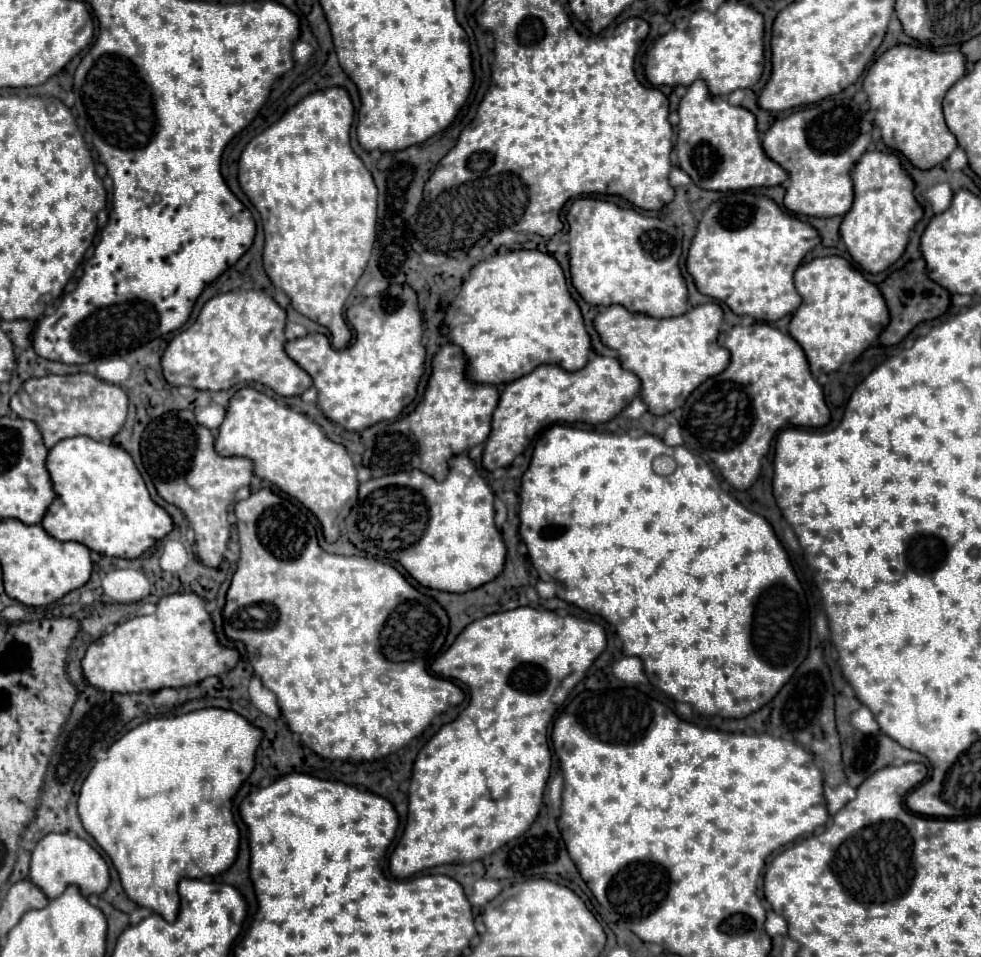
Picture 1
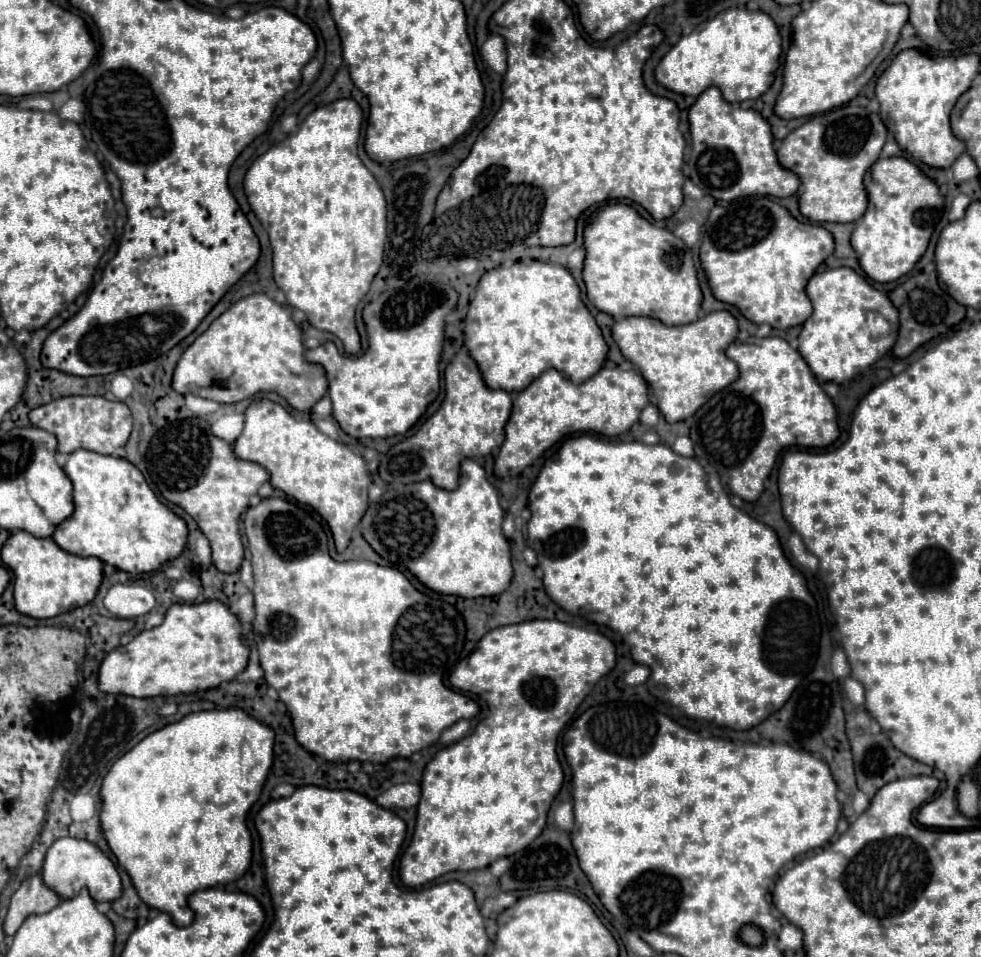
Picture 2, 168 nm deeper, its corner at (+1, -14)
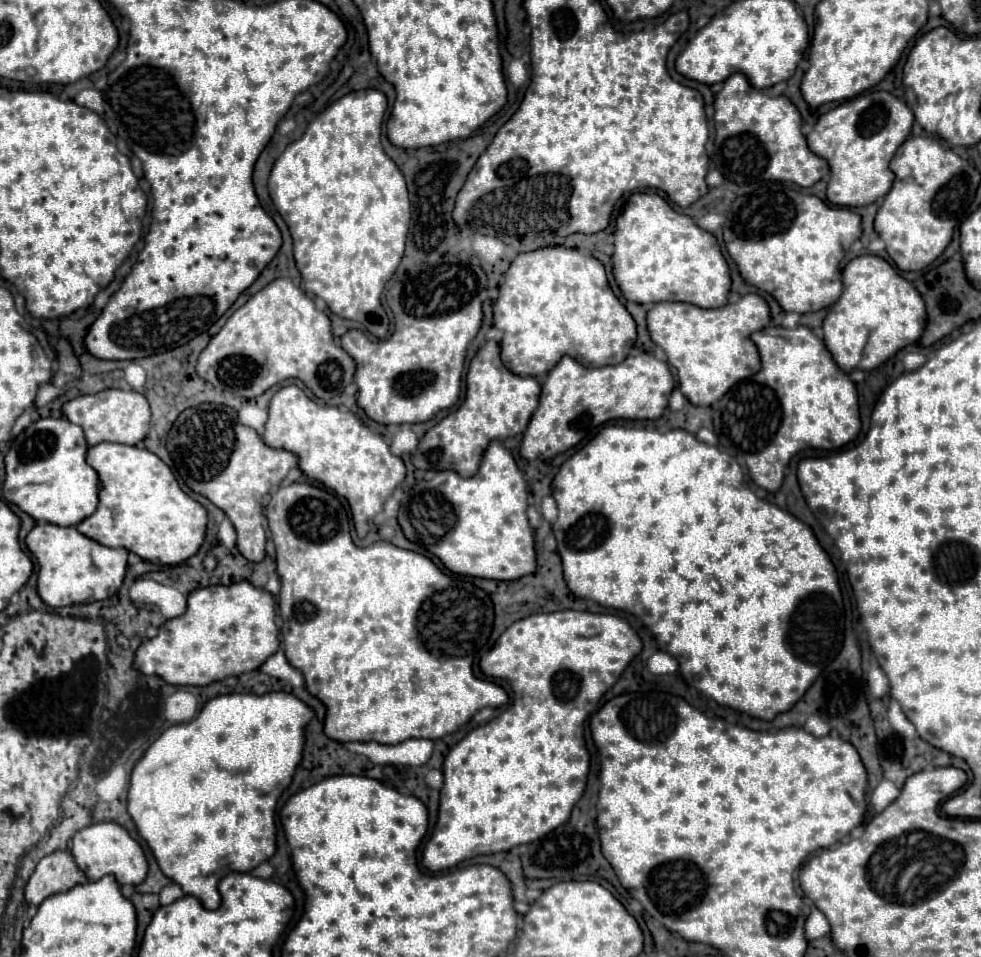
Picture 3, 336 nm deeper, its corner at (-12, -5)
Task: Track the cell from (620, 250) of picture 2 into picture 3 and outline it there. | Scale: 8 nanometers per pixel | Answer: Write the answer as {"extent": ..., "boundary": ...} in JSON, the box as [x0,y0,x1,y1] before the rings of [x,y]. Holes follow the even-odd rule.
{"extent":[612,192,732,308],"boundary":[[[636,192],[626,200],[626,206],[616,220],[612,262],[614,262],[614,276],[620,284],[620,290],[632,302],[638,302],[638,304],[688,302],[700,308],[718,308],[728,302],[732,278],[730,278],[730,268],[726,258],[722,256],[718,240],[714,238],[714,234],[702,230],[690,216],[676,212],[658,194]]]}

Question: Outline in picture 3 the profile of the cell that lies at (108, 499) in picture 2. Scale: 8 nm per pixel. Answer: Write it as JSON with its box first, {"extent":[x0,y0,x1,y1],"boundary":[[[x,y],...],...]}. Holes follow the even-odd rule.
{"extent":[76,442,208,564],"boundary":[[[100,442],[88,448],[86,460],[98,472],[102,490],[100,490],[98,510],[76,526],[84,536],[110,548],[126,548],[152,564],[180,564],[198,552],[206,536],[206,524],[208,524],[206,508],[200,502],[192,500],[180,488],[172,470],[154,452],[126,444]]]}

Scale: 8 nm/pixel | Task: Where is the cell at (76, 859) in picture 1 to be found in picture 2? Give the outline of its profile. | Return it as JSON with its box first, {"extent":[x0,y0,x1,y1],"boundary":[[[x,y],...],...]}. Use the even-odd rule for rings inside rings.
{"extent":[41,837,121,901],"boundary":[[[73,837],[57,839],[47,849],[41,877],[45,879],[45,885],[51,891],[57,891],[57,895],[61,895],[61,899],[71,899],[83,887],[89,889],[89,895],[93,895],[93,901],[113,901],[121,895],[121,879],[115,863],[107,855],[103,855],[93,843],[83,839],[73,839]]]}

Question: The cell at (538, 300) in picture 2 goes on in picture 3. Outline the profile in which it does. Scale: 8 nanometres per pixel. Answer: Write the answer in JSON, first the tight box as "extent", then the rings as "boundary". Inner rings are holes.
{"extent":[494,246,636,376],"boundary":[[[562,246],[516,256],[494,302],[494,326],[504,332],[504,364],[522,376],[546,374],[562,356],[574,356],[586,366],[618,364],[636,342],[636,322],[612,292],[604,264]]]}

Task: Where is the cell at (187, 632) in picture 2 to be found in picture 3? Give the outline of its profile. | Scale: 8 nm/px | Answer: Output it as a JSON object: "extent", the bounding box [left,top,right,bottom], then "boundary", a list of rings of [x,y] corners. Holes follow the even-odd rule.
{"extent":[134,582,278,686],"boundary":[[[236,582],[230,586],[206,586],[190,592],[188,596],[188,610],[164,622],[158,628],[158,636],[146,640],[138,652],[134,666],[152,676],[162,676],[168,684],[176,686],[208,686],[212,682],[220,682],[230,676],[240,676],[250,670],[256,670],[262,666],[266,658],[270,658],[278,648],[278,626],[274,622],[276,618],[276,600],[270,592],[264,588],[258,588],[250,582]]]}

